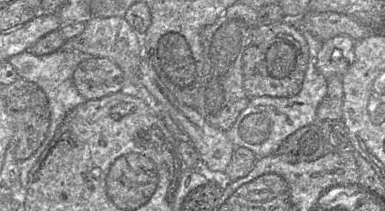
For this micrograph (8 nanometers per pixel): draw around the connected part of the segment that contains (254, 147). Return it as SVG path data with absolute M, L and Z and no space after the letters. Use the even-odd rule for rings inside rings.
M301 30L309 46L309 62L300 92L291 97L252 97L248 106L240 113L227 136L236 148L247 148L257 158L277 152L282 142L298 129L317 122L317 109L327 93L327 80L316 68L317 55L323 42L310 32Z

